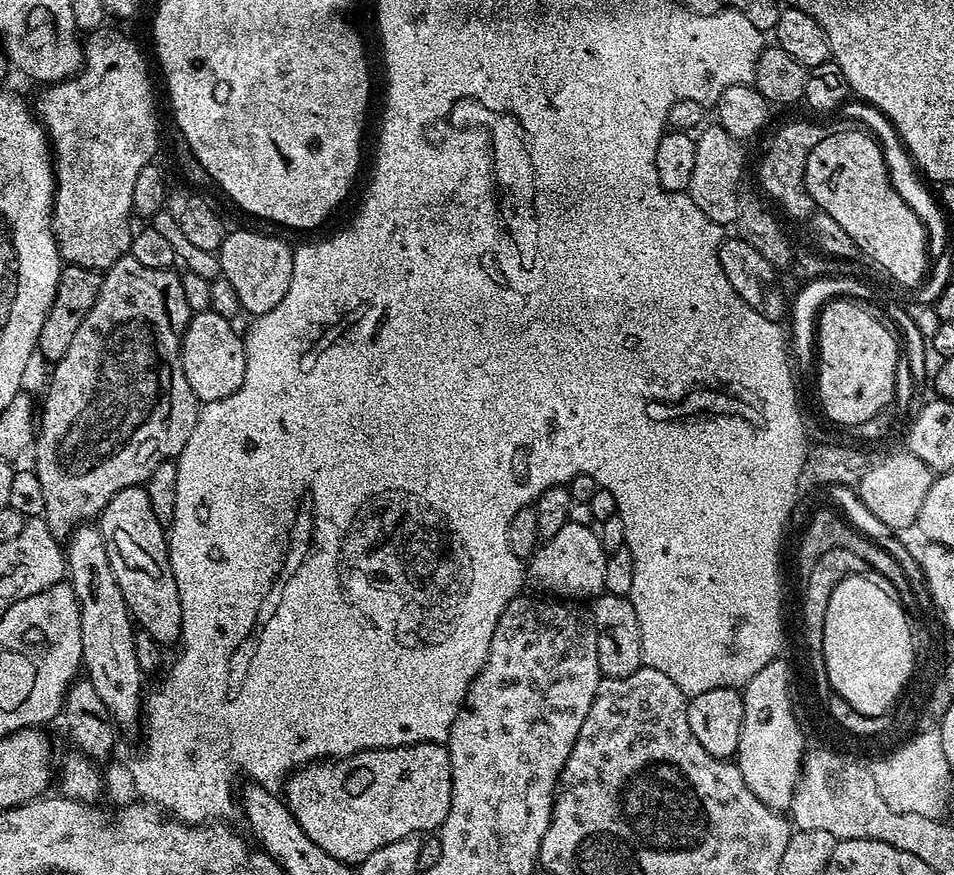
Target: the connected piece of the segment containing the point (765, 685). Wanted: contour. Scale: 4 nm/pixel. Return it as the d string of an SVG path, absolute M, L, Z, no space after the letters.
M772 660L744 685L744 717L734 757L734 763L740 767L742 778L746 778L746 786L750 786L754 798L777 810L791 809L792 795L806 755L788 712L787 693L784 693L786 679L784 664Z

